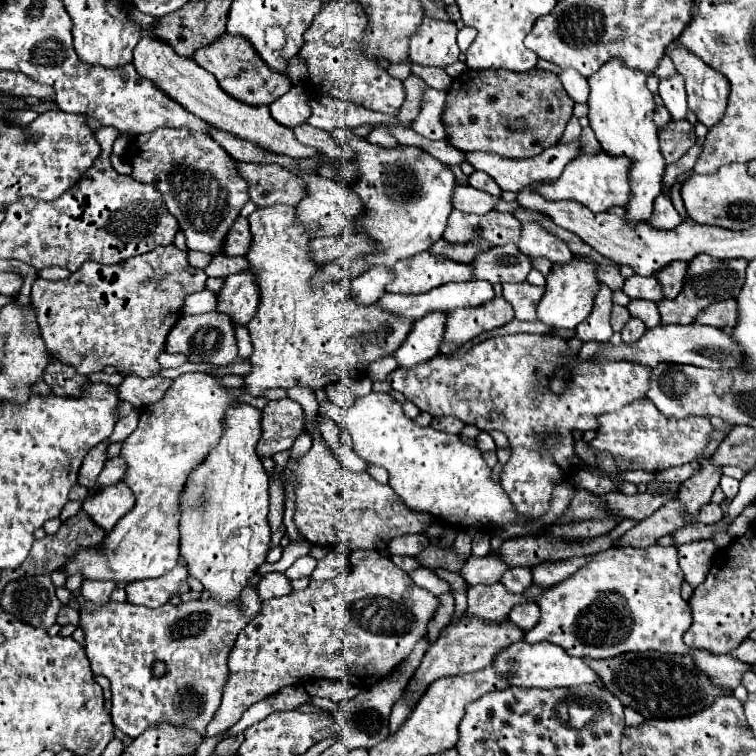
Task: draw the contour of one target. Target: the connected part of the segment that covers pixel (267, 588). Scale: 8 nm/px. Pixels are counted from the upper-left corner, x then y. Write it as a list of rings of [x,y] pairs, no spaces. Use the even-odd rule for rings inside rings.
[[[268,573],[262,577],[262,581],[258,585],[258,593],[262,595],[262,599],[282,597],[282,595],[288,595],[290,591],[292,591],[292,587],[284,573]]]

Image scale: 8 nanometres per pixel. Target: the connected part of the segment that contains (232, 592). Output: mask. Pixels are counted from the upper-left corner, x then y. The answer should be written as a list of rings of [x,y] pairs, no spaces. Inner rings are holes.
[[[252,405],[232,407],[224,421],[224,435],[216,449],[198,465],[182,493],[182,519],[180,519],[180,553],[188,561],[188,573],[202,581],[204,589],[212,593],[212,599],[220,603],[238,601],[248,579],[264,563],[270,545],[268,525],[268,473],[256,455],[256,443],[262,435],[260,409]]]

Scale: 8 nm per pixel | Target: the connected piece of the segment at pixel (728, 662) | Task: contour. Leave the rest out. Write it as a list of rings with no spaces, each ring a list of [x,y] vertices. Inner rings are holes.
[[[690,649],[690,655],[694,657],[694,663],[710,677],[710,681],[724,689],[736,689],[742,681],[742,673],[746,673],[746,669],[752,669],[752,665],[744,665],[730,655],[714,657],[706,651],[696,649]]]

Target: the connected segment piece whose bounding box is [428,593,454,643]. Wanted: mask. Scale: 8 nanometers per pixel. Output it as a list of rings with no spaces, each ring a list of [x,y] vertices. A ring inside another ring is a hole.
[[[444,593],[440,595],[442,605],[438,607],[438,613],[434,613],[434,621],[430,621],[430,629],[428,629],[428,639],[430,643],[436,641],[436,637],[440,635],[440,631],[452,621],[454,617],[454,597],[452,593]]]

